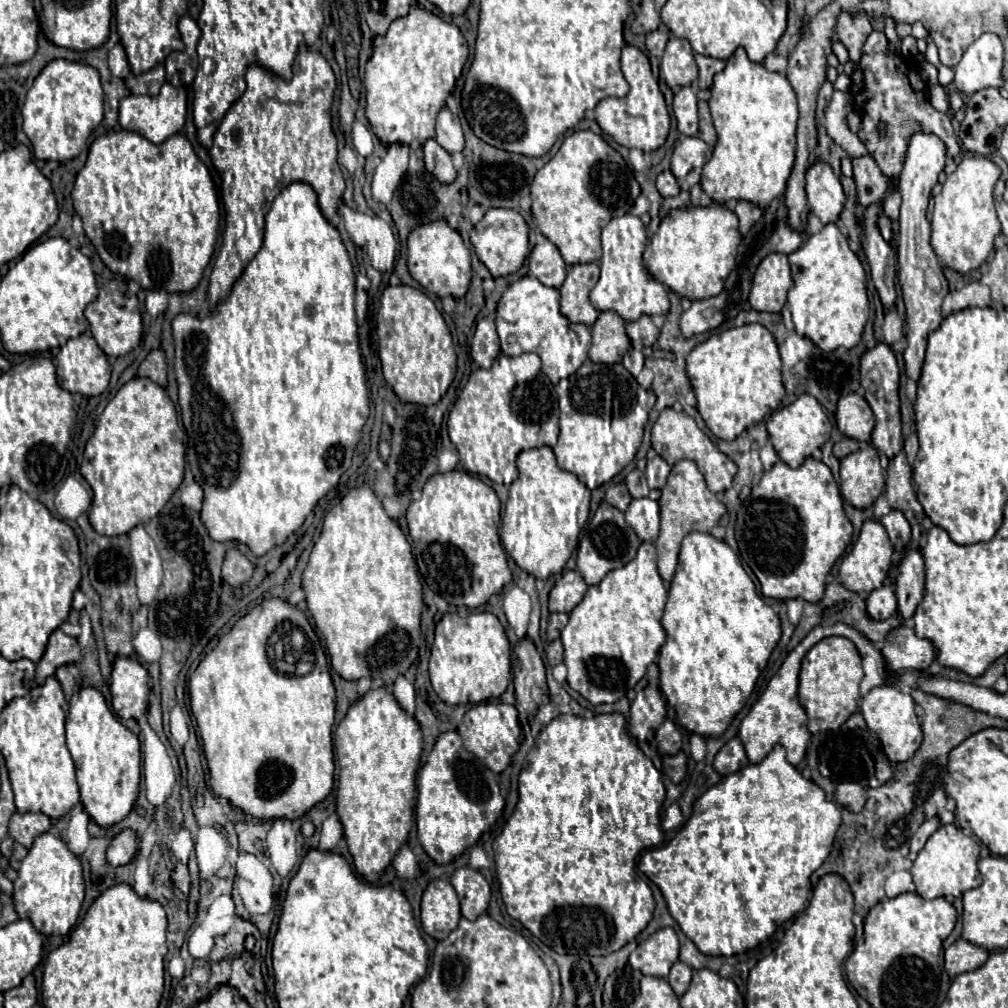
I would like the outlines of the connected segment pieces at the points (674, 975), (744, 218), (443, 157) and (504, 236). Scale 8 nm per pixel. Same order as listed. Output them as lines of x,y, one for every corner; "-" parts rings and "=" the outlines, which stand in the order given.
676,961
676,963
672,965
670,975
668,975
668,983
670,983
670,987
674,989
674,993
676,993
678,997
682,997
684,991
688,989
690,977
692,977
692,969
690,969
686,963
=
738,201
734,213
740,219
740,233
742,235
746,235
750,231
750,227
762,217
762,209
756,207
756,205
752,205
752,203
748,203
748,201
=
428,139
424,143
424,165
428,173
432,173
438,181
444,181
444,185
450,185
456,179
450,153
444,151
434,139
=
488,209
484,219
474,225
470,241
478,259
488,267
492,277
502,277
518,271
528,255
528,225
514,209

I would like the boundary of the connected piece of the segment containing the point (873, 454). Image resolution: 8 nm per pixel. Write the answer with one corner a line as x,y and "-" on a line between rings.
864,445
840,460
840,495
850,505
870,507
884,493
884,475
878,451

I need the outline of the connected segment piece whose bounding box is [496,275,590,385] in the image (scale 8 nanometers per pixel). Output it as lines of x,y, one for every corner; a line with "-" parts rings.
522,277
512,283
498,301
496,329
502,353
508,357
520,353
536,353
542,359
542,373
556,385
560,379
576,373
586,361
590,349
590,329
586,325
570,323
560,313
560,293
554,287
542,285
536,277

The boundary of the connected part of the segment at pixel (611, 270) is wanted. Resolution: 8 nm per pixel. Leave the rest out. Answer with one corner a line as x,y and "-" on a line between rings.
636,215
614,217
602,229
602,259
600,279
590,291
590,301
596,311
614,309
624,321
636,321
642,315
666,315
670,309
668,291
662,283
654,281
642,267
642,253
646,247
646,227

